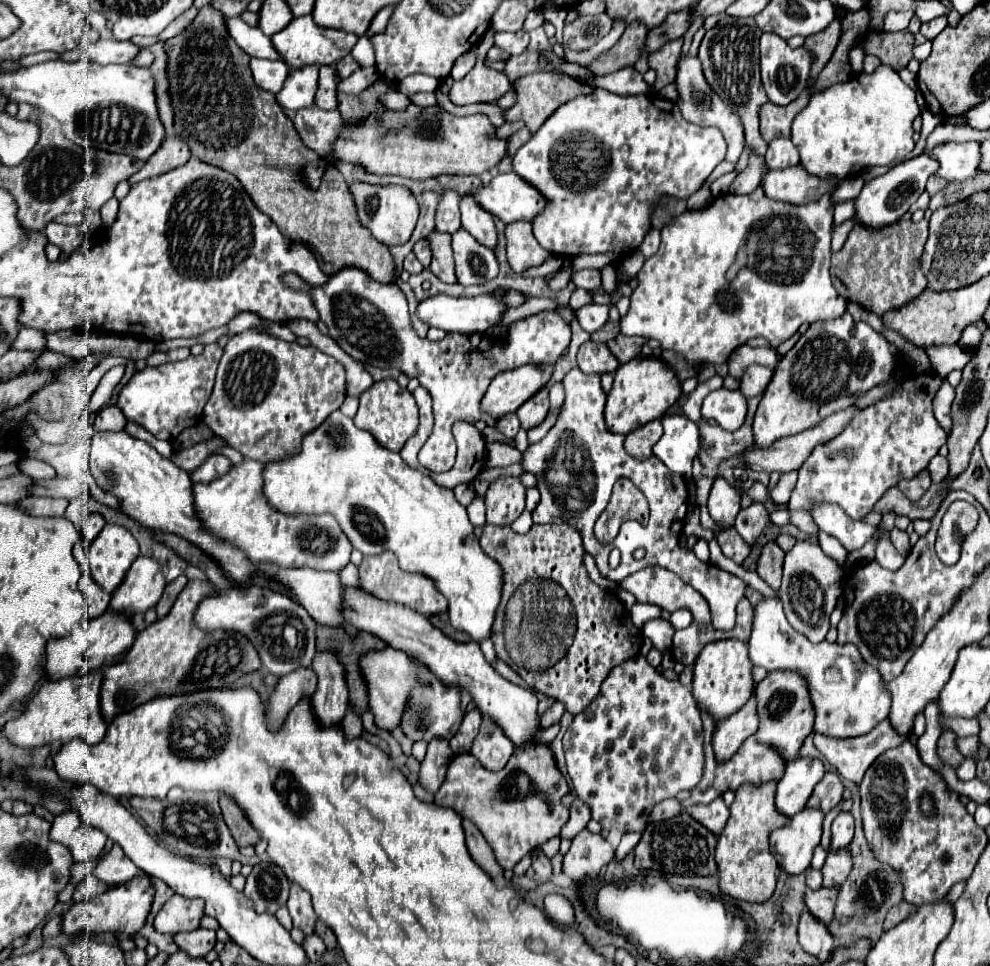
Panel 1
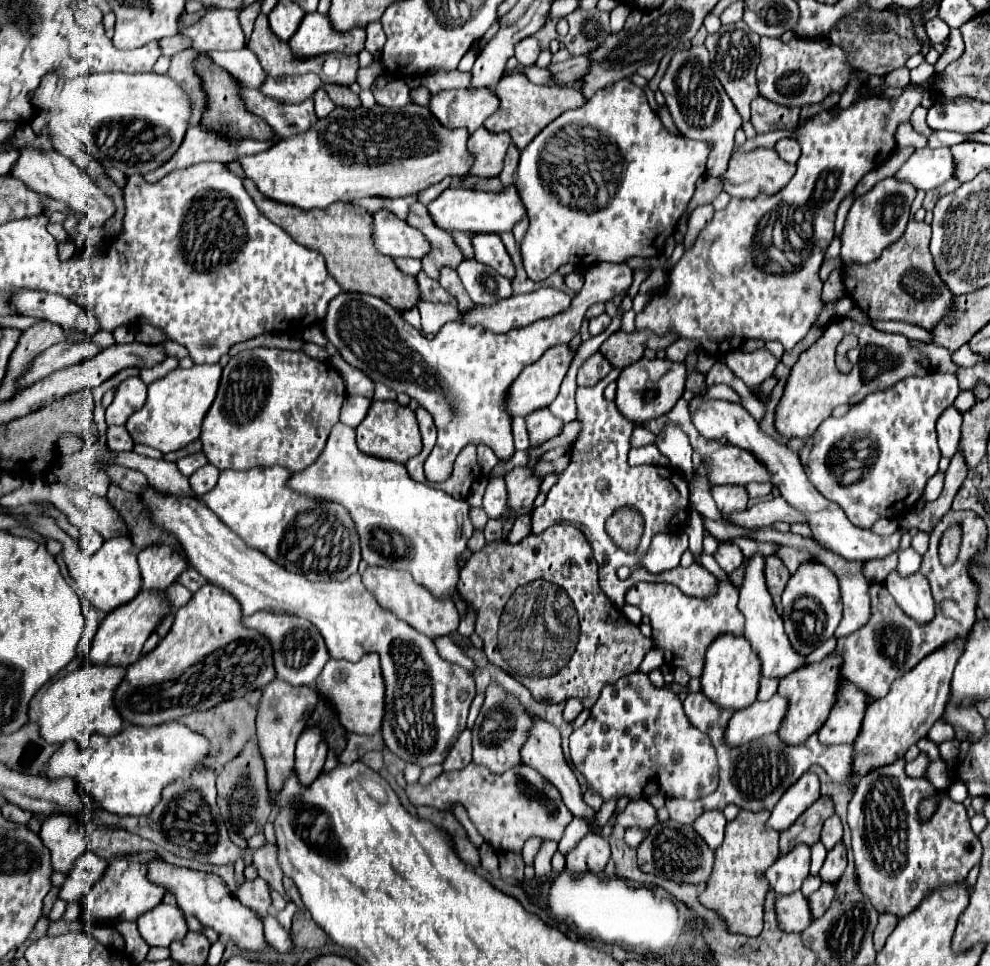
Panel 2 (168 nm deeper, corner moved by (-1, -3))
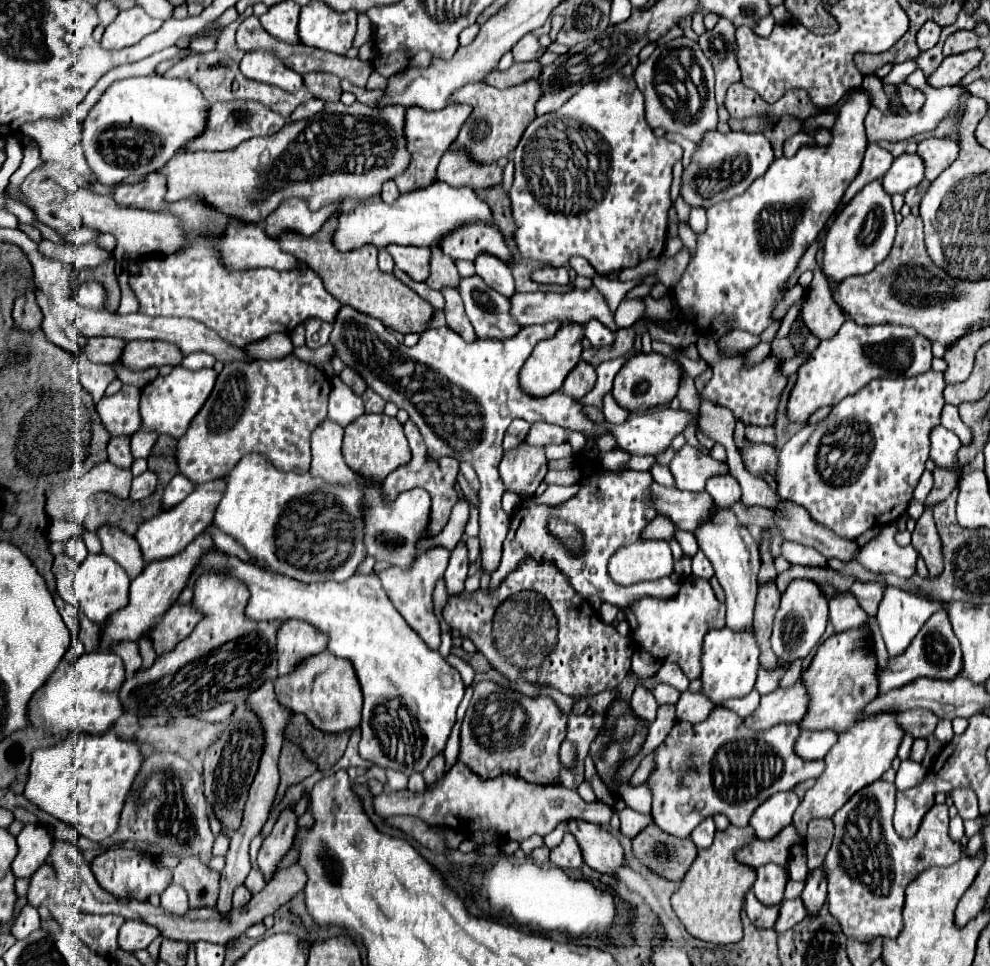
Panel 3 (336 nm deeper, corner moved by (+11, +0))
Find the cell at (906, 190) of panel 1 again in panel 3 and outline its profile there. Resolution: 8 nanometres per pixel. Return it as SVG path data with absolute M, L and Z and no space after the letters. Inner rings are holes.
M874 180L864 186L862 192L858 192L846 208L836 216L834 224L828 230L826 242L824 242L824 272L832 276L836 282L852 276L852 274L866 274L876 264L880 264L894 242L896 234L896 220L892 212L892 200L890 194L882 188L880 180Z

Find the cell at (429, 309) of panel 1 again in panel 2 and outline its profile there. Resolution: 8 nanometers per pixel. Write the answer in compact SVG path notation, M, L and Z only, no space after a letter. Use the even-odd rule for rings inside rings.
M542 287L534 293L526 293L526 295L514 295L506 301L498 301L494 305L488 307L474 307L470 313L466 313L462 317L462 321L470 323L470 325L484 325L486 329L490 329L492 333L508 333L510 329L520 329L520 327L526 327L534 321L540 321L540 319L546 319L546 317L554 317L562 311L566 311L570 307L570 297L562 291L556 291L556 289L550 289L550 287Z

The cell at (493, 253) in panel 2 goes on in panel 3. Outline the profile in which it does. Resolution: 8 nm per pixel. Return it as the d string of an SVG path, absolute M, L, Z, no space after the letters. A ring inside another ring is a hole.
M482 252L476 256L474 266L476 266L476 274L482 276L482 280L490 288L498 290L506 298L510 298L510 294L514 294L514 278L512 278L512 272L508 270L506 262L502 262L500 258L496 258L492 254Z

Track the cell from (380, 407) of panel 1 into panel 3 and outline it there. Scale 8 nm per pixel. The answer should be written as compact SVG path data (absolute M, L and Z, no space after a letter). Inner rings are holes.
M362 414L346 426L342 454L352 470L358 470L368 478L382 482L386 474L410 460L410 446L404 436L404 428L396 418L386 414Z

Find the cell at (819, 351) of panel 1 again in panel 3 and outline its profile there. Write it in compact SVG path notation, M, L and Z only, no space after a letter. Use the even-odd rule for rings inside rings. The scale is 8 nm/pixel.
M846 320L842 328L828 340L820 340L810 358L798 368L796 384L790 390L786 416L790 422L808 422L822 406L834 406L842 398L856 394L876 378L910 378L928 372L932 366L930 340L914 328L904 326L858 326Z

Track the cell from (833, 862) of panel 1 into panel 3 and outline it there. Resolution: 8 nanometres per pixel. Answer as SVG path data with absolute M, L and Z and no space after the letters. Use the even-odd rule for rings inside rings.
M794 898L794 900L784 900L780 906L780 916L776 922L776 932L786 932L792 926L796 926L800 920L806 918L806 906L802 902L802 898Z

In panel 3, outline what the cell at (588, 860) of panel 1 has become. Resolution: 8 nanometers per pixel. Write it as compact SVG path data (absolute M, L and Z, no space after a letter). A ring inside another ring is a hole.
M566 832L564 840L560 842L560 846L550 852L550 862L554 866L558 866L558 868L564 868L564 870L568 870L568 868L580 868L584 864L582 850L580 850L576 838L570 832Z

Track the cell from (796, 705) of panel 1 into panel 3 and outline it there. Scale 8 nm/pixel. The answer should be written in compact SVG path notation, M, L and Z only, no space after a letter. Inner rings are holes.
M848 630L832 634L820 646L810 666L802 670L800 682L808 694L808 710L800 720L802 730L846 730L858 722L864 708L878 696L876 688L876 660L870 654L870 644L862 630Z

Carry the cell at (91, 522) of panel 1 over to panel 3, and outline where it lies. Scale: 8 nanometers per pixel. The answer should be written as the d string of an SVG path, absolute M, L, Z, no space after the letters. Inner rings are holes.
M72 536L64 546L66 546L64 552L66 552L74 562L78 562L78 564L88 556L88 550L86 550L86 544L84 544L82 536Z

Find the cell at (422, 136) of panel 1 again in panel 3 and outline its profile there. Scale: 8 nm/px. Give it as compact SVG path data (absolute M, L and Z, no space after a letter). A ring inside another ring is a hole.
M326 102L324 108L312 118L300 122L288 122L278 134L268 138L252 138L242 142L234 150L224 152L184 152L176 154L162 172L168 176L168 194L166 200L174 202L180 198L198 192L206 202L218 206L218 210L226 210L230 216L238 216L244 222L264 222L284 200L300 198L308 202L310 210L318 210L322 206L344 202L346 198L368 200L382 192L382 184L386 180L394 180L398 174L404 174L410 166L412 154L406 146L404 136L404 106L368 106L362 102L354 102L350 106L342 102Z

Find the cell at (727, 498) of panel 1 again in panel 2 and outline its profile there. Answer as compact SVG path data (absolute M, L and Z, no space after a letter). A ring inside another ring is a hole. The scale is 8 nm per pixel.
M718 485L712 487L712 497L720 509L720 513L744 511L748 505L748 493L742 485Z

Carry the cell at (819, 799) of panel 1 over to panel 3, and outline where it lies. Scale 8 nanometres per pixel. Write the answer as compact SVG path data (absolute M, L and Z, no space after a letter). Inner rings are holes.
M788 824L780 834L776 834L776 838L770 840L754 840L748 846L744 846L738 852L738 860L742 860L744 864L758 868L762 864L774 862L780 866L788 864L788 854L790 854L790 846L794 846L796 842L802 842L796 826Z

